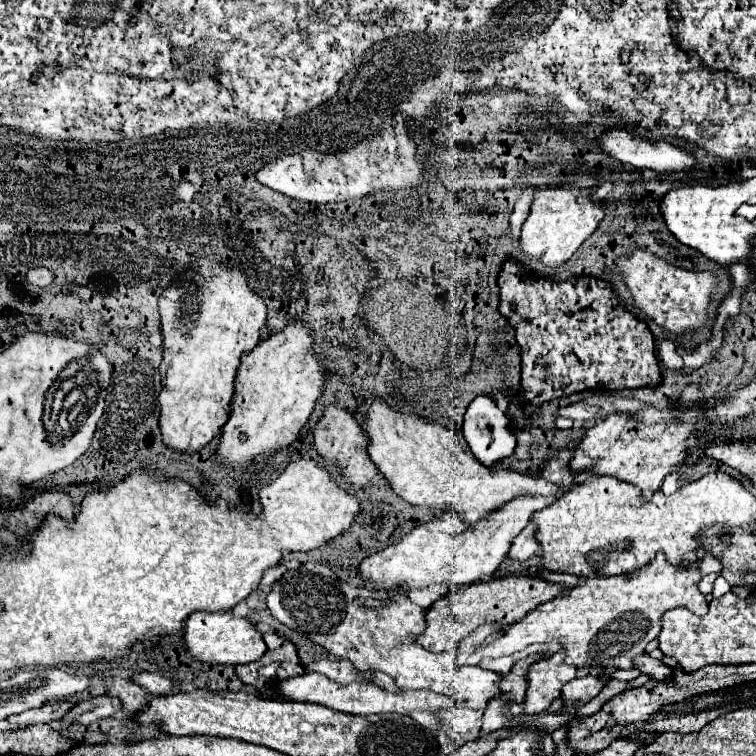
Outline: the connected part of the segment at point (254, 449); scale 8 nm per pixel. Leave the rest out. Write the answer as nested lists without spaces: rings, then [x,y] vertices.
[[[288,318],[288,324],[280,332],[270,334],[244,354],[236,372],[232,412],[218,444],[220,460],[224,464],[240,470],[258,458],[266,458],[268,454],[286,448],[298,438],[326,380],[326,368],[312,348],[314,340],[310,328],[300,318]]]

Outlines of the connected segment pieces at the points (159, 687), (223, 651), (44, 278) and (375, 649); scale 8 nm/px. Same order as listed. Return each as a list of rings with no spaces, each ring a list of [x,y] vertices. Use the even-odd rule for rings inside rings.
[[[150,672],[134,674],[132,680],[134,680],[136,684],[140,684],[140,686],[144,686],[150,694],[156,694],[156,696],[160,696],[160,694],[176,694],[176,692],[180,690],[180,688],[174,686],[170,680],[158,676],[158,674],[150,674]]]
[[[194,612],[186,620],[186,652],[208,664],[248,664],[264,656],[266,642],[262,638],[262,632],[250,622],[250,618],[236,618],[232,612]]]
[[[32,268],[32,270],[26,272],[26,280],[34,282],[34,286],[38,286],[38,288],[50,286],[54,282],[54,278],[56,278],[54,272],[48,270],[48,268]]]
[[[306,562],[296,570],[288,570],[272,586],[272,590],[266,598],[266,604],[268,604],[268,610],[272,612],[272,616],[286,628],[296,630],[296,632],[304,634],[308,640],[312,640],[314,644],[320,644],[322,648],[326,648],[328,652],[350,660],[362,672],[366,672],[366,670],[386,672],[388,676],[394,678],[398,688],[404,688],[404,690],[428,688],[432,692],[450,696],[456,702],[456,706],[468,706],[468,708],[478,708],[478,710],[484,710],[488,700],[492,700],[492,696],[498,692],[498,682],[502,680],[502,674],[482,670],[478,666],[458,666],[456,654],[450,654],[450,652],[434,654],[414,642],[414,636],[424,632],[426,622],[424,622],[424,610],[418,608],[416,604],[412,604],[408,596],[382,592],[382,590],[370,590],[366,586],[350,586],[348,582],[340,580],[336,576],[336,572],[332,568],[328,568],[328,564]],[[356,598],[376,598],[376,600],[386,600],[388,604],[384,604],[382,608],[368,608],[368,606],[356,604]]]

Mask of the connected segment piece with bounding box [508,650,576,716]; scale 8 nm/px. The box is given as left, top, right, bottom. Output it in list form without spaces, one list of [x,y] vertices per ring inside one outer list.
[[[566,650],[556,652],[552,658],[536,662],[528,672],[528,690],[522,704],[508,706],[512,714],[540,714],[560,696],[566,682],[576,678],[576,668],[564,662]]]

